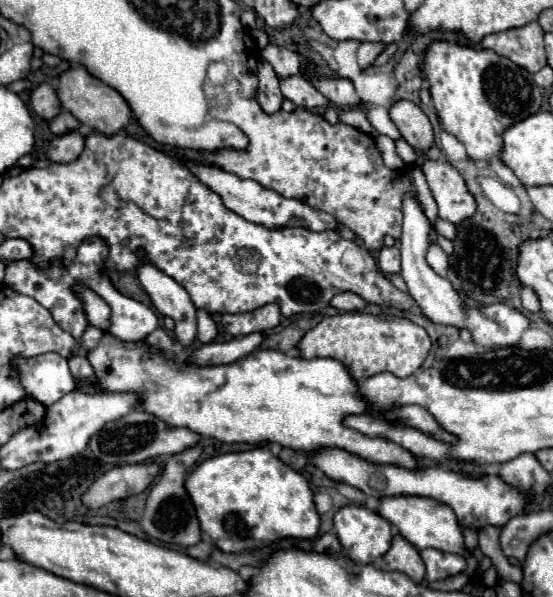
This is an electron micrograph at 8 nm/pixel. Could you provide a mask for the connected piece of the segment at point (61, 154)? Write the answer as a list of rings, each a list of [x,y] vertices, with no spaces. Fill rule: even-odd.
[[[78,131],[66,133],[62,137],[56,137],[54,143],[48,145],[46,157],[52,163],[72,163],[84,149],[84,137]]]

